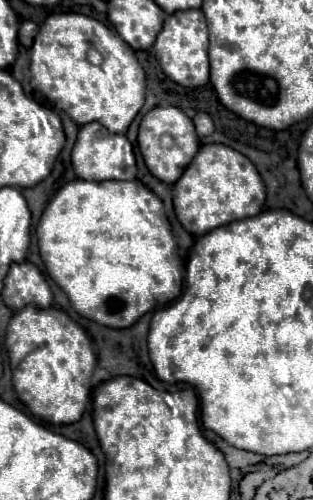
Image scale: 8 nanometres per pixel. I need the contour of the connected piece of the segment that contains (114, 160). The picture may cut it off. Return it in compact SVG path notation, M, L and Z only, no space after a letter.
M98 122L80 128L72 150L72 166L82 180L133 180L137 175L133 147L127 137L124 134L110 134Z

